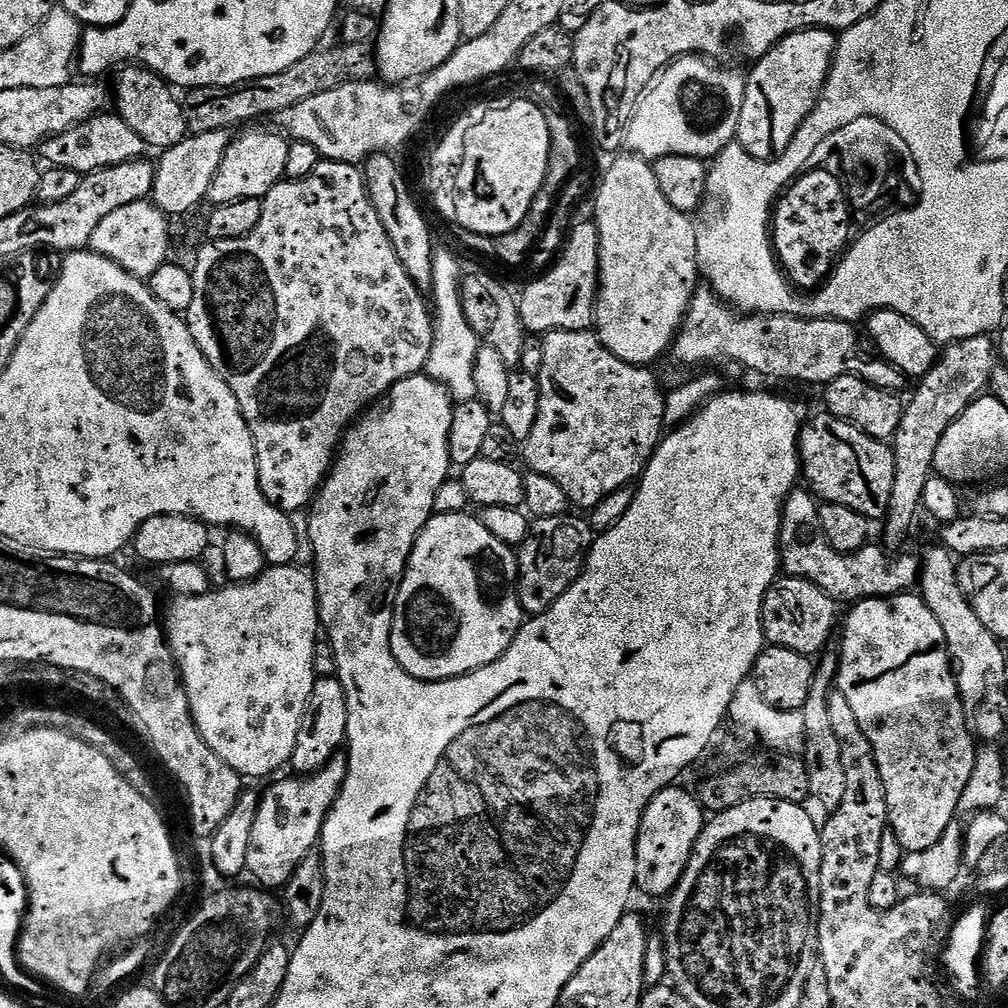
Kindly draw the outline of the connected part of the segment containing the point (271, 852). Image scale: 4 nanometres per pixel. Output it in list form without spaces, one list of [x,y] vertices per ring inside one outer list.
[[[337,754],[324,768],[311,774],[296,774],[293,780],[280,780],[272,784],[268,789],[263,789],[260,797],[260,805],[256,808],[256,817],[252,823],[252,833],[248,843],[247,875],[252,875],[257,885],[264,890],[280,890],[290,882],[294,870],[305,858],[313,855],[320,839],[320,832],[324,828],[324,821],[328,818],[328,811],[334,806],[338,794],[344,785],[344,779],[348,773],[348,757]]]

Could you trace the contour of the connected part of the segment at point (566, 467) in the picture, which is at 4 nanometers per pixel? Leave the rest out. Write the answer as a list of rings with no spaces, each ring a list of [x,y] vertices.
[[[595,331],[546,332],[543,333],[542,339],[544,341],[542,350],[546,353],[546,358],[542,361],[542,370],[538,377],[540,382],[538,422],[534,422],[534,430],[530,430],[530,438],[526,438],[522,442],[522,460],[529,464],[527,467],[531,471],[542,474],[546,478],[554,478],[554,482],[558,482],[558,486],[562,486],[562,490],[566,490],[569,501],[575,507],[577,504],[578,507],[584,508],[580,510],[590,510],[595,504],[602,502],[602,498],[614,494],[614,490],[627,488],[633,481],[644,475],[648,461],[656,453],[656,448],[660,445],[666,432],[666,427],[664,428],[664,396],[666,400],[666,392],[660,389],[660,380],[652,373],[651,367],[622,362],[622,358],[618,358],[614,354],[610,354],[610,350],[606,350],[606,346],[600,341]]]

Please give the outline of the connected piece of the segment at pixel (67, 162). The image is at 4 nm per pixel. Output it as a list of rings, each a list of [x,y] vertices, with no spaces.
[[[105,110],[98,116],[91,116],[83,124],[75,124],[70,130],[52,136],[38,145],[38,156],[45,165],[70,170],[73,174],[97,172],[110,166],[118,166],[122,162],[141,159],[145,155],[146,146],[121,116]]]

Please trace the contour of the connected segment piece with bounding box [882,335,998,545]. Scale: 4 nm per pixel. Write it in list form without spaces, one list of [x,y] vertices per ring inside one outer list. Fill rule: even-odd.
[[[991,335],[956,340],[939,353],[936,365],[919,377],[916,393],[904,406],[902,422],[894,437],[896,454],[896,495],[892,507],[882,521],[885,545],[900,544],[912,532],[916,511],[922,508],[922,490],[934,474],[938,442],[942,434],[991,385],[992,375],[998,367],[998,348]]]

